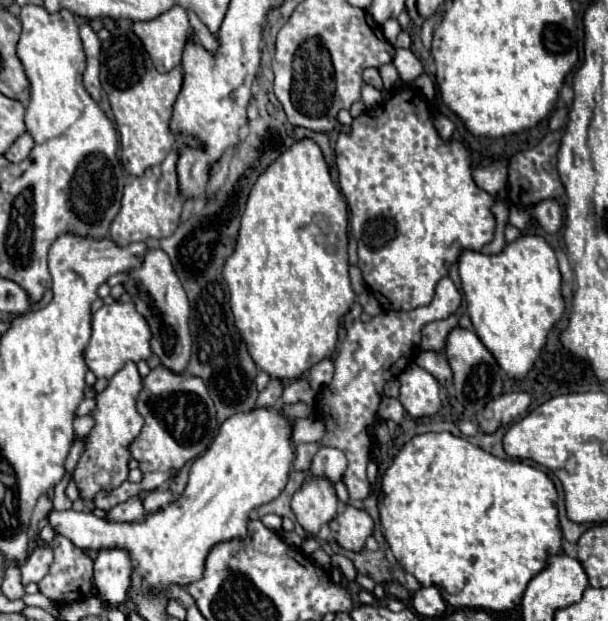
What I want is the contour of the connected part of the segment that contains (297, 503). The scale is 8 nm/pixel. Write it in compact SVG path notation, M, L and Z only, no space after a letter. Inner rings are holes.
M309 476L293 494L291 510L309 534L317 534L321 524L335 518L337 504L339 500L333 484L325 476Z

